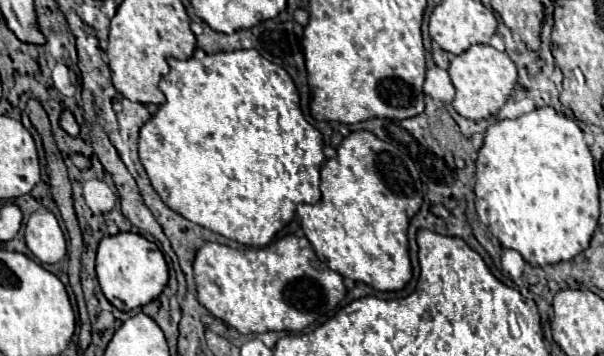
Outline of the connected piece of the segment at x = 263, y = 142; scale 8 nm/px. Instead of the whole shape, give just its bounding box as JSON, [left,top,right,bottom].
[138,48,322,246]

